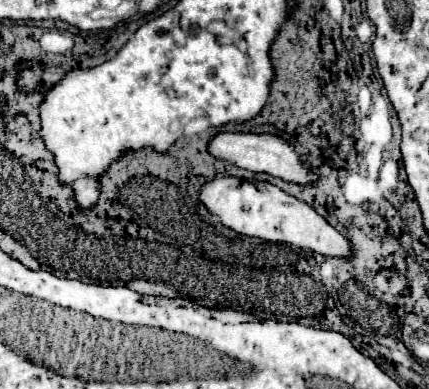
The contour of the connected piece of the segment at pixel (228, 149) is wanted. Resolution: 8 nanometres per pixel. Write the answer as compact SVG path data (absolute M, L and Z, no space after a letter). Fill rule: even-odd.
M219 133L215 137L215 143L211 143L211 151L219 155L219 159L227 159L235 163L237 167L255 171L255 173L267 173L273 177L281 177L291 183L303 183L311 185L317 183L317 175L311 173L311 169L299 159L299 155L293 151L293 147L275 135L255 135L255 133Z

